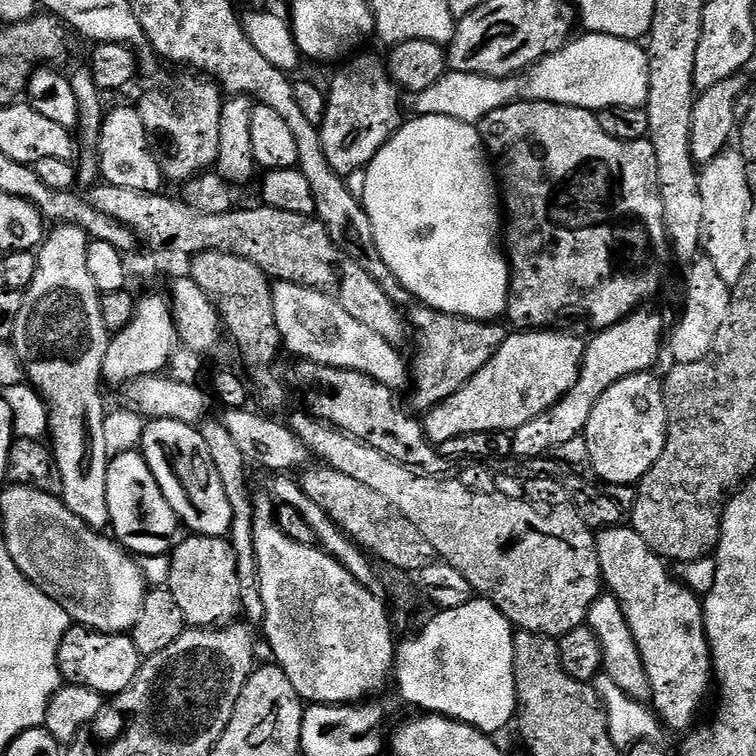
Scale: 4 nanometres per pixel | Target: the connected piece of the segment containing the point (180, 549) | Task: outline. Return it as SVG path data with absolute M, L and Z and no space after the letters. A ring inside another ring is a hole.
M188 534L185 537L184 541L181 539L171 549L172 565L168 568L166 580L166 586L172 591L182 610L185 625L193 628L218 628L233 623L242 605L238 564L231 544L223 536Z

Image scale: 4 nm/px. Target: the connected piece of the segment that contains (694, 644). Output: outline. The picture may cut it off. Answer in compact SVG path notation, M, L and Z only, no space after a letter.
M632 527L601 528L595 538L603 583L622 606L646 668L651 707L665 729L687 733L697 723L696 711L703 706L708 687L714 684L701 597L679 579L672 580L669 565L638 538Z

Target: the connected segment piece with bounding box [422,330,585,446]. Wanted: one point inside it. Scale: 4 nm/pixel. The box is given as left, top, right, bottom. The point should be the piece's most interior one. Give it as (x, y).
(533, 369)

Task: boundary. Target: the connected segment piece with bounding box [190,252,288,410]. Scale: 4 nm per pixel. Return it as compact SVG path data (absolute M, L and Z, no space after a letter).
M198 252L191 257L190 264L193 282L212 299L227 335L229 332L236 342L236 348L248 367L246 376L254 385L255 399L256 396L260 399L259 407L264 410L282 407L288 400L288 392L280 385L279 378L268 369L268 363L282 350L278 326L274 322L270 277L258 266L254 266L254 262L229 252Z

